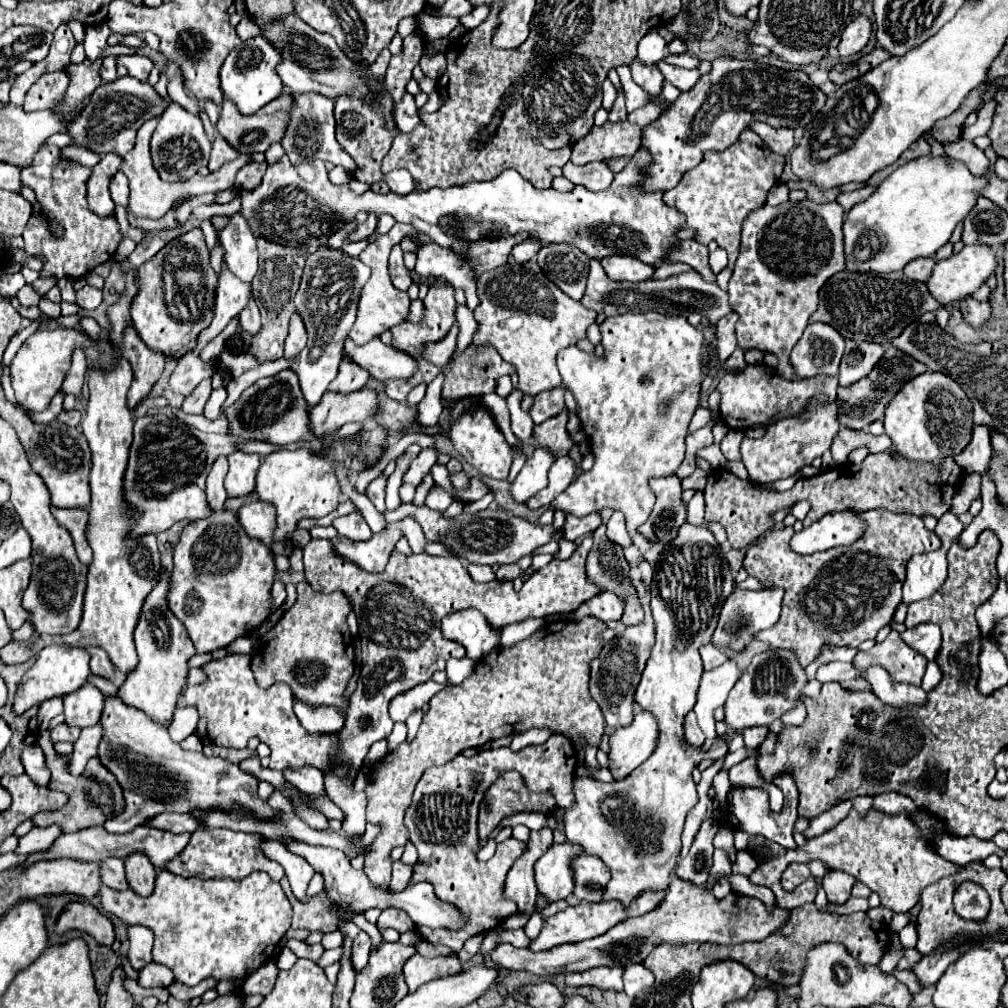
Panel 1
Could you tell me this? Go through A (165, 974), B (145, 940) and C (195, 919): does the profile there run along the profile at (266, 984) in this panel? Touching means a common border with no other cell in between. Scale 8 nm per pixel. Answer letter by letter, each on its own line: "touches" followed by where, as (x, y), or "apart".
A: apart
B: apart
C: touches (258, 968)

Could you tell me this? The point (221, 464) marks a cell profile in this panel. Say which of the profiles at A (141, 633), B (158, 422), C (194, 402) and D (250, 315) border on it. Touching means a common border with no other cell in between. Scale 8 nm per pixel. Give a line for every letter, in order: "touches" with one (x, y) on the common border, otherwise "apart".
A: apart
B: touches (205, 482)
C: apart
D: apart

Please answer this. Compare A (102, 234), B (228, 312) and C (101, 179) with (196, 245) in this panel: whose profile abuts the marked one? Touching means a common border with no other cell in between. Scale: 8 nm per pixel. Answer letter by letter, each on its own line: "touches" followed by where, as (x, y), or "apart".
A: apart
B: touches (213, 313)
C: apart

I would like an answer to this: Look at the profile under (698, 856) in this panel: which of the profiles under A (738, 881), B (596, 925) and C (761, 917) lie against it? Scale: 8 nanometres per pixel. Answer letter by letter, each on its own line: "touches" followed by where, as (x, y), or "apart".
A: apart
B: apart
C: touches (687, 879)

